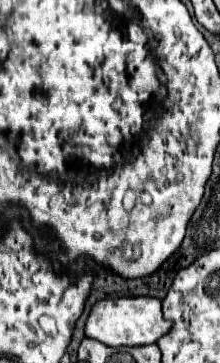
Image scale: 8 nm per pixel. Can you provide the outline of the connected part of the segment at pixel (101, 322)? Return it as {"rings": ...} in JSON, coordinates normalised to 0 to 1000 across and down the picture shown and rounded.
{"rings":[[[541,818],[541,824],[468,824],[441,829],[395,873],[386,890],[386,928],[441,934],[468,950],[495,956],[623,956],[623,950],[686,950],[732,923],[750,923],[777,906],[777,884],[741,873],[732,829],[705,818]]]}

